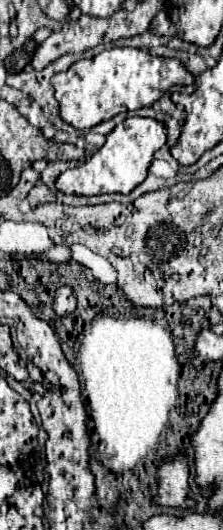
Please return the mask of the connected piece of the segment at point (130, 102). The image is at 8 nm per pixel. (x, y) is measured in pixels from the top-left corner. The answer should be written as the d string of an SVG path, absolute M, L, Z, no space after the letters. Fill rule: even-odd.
M109 48L109 50L99 52L93 58L75 62L67 72L55 74L51 82L55 88L55 98L61 106L61 118L77 130L87 130L103 120L111 120L113 116L117 116L121 112L133 112L133 110L151 106L173 84L193 84L193 80L195 80L193 74L189 74L189 70L177 58L153 56L147 50L139 50L139 48Z

